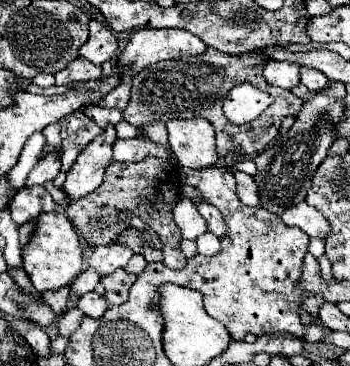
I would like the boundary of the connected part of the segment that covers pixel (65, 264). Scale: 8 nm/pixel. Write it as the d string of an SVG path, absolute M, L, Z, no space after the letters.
M49 211L37 215L35 231L29 239L29 245L23 247L21 257L23 257L23 269L39 293L69 285L81 271L81 243L73 225L61 211Z

